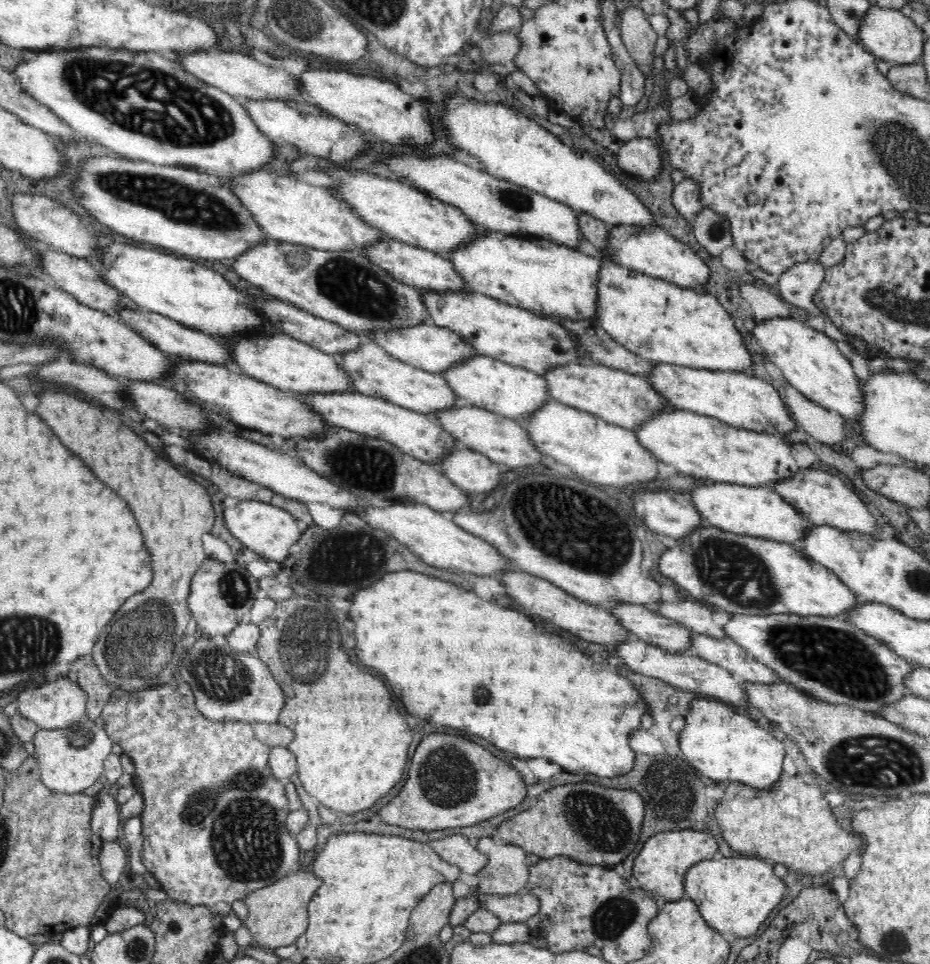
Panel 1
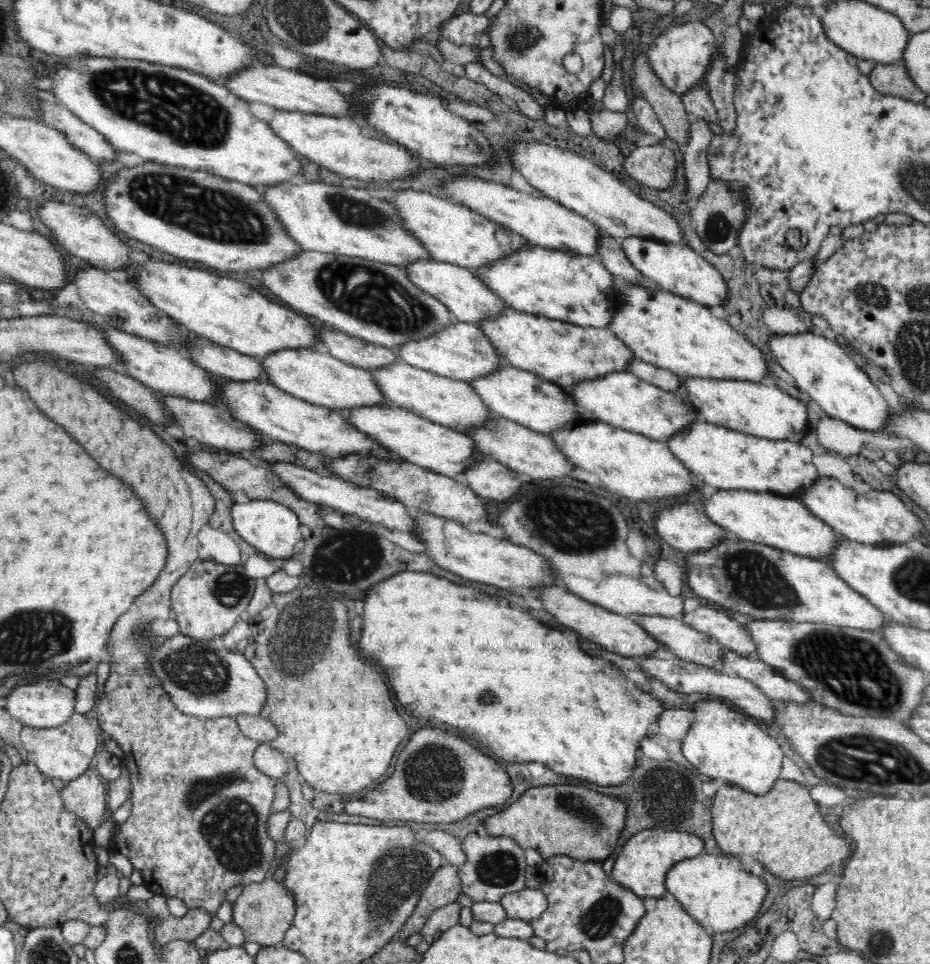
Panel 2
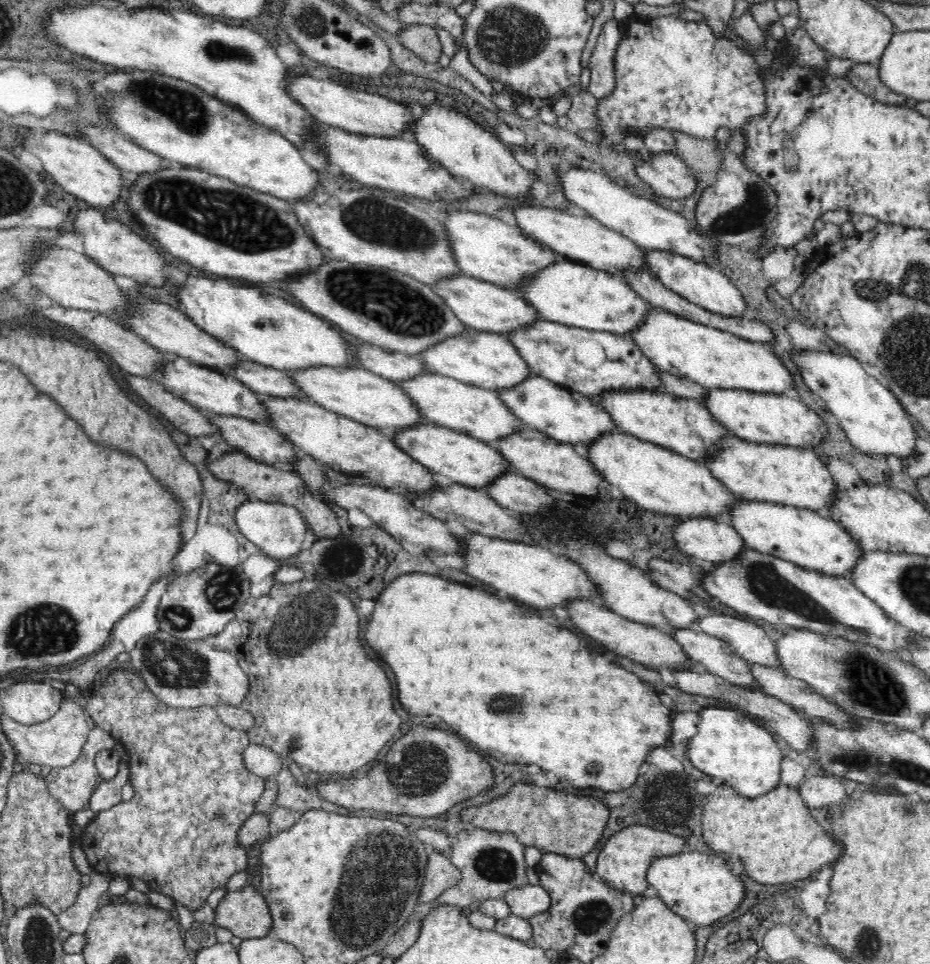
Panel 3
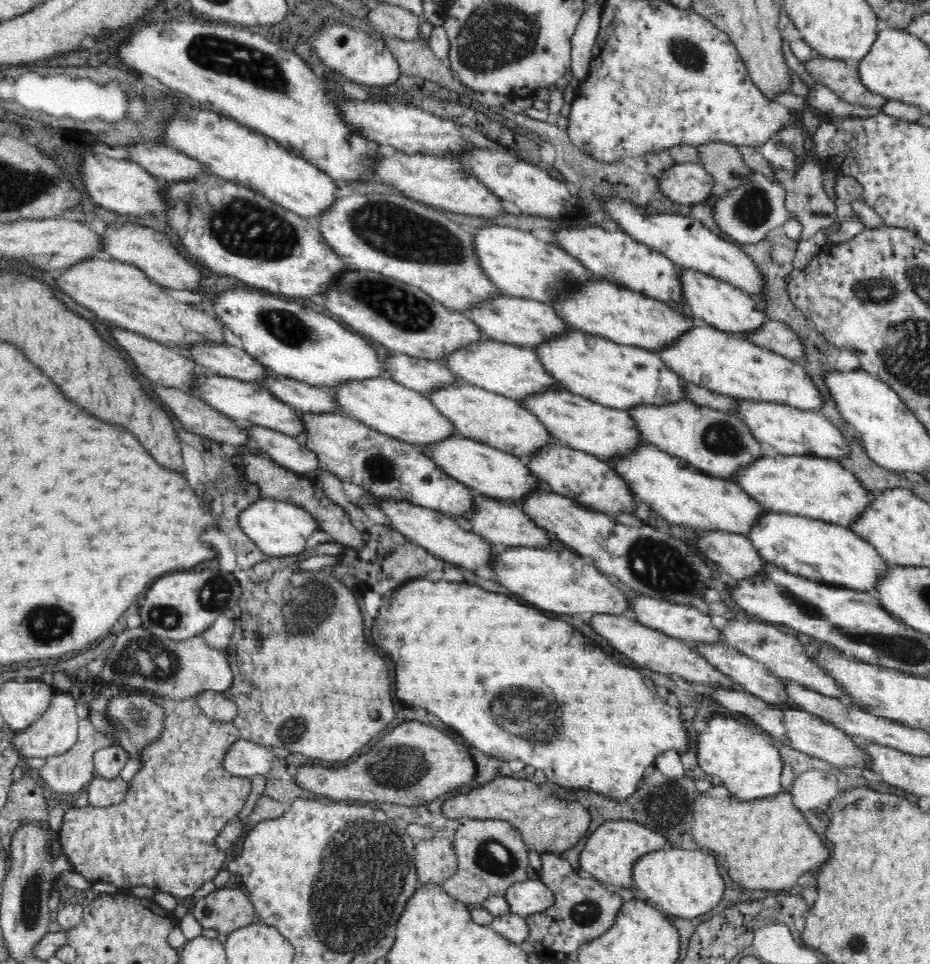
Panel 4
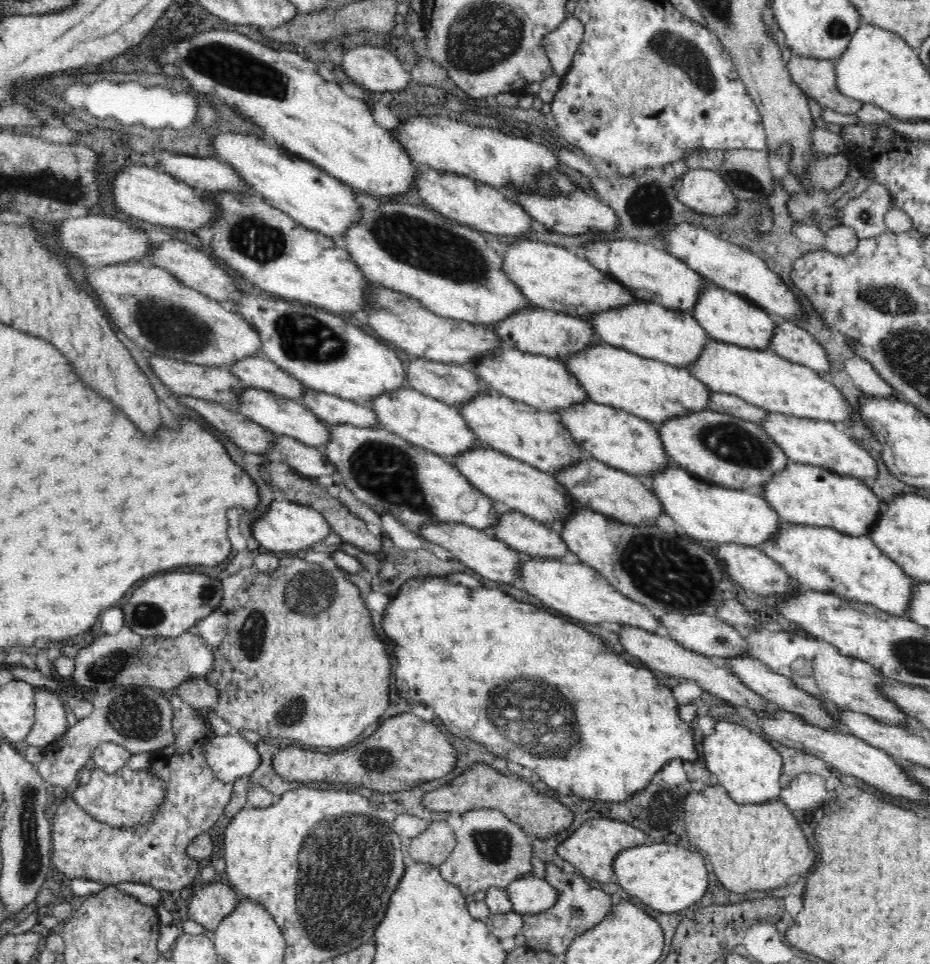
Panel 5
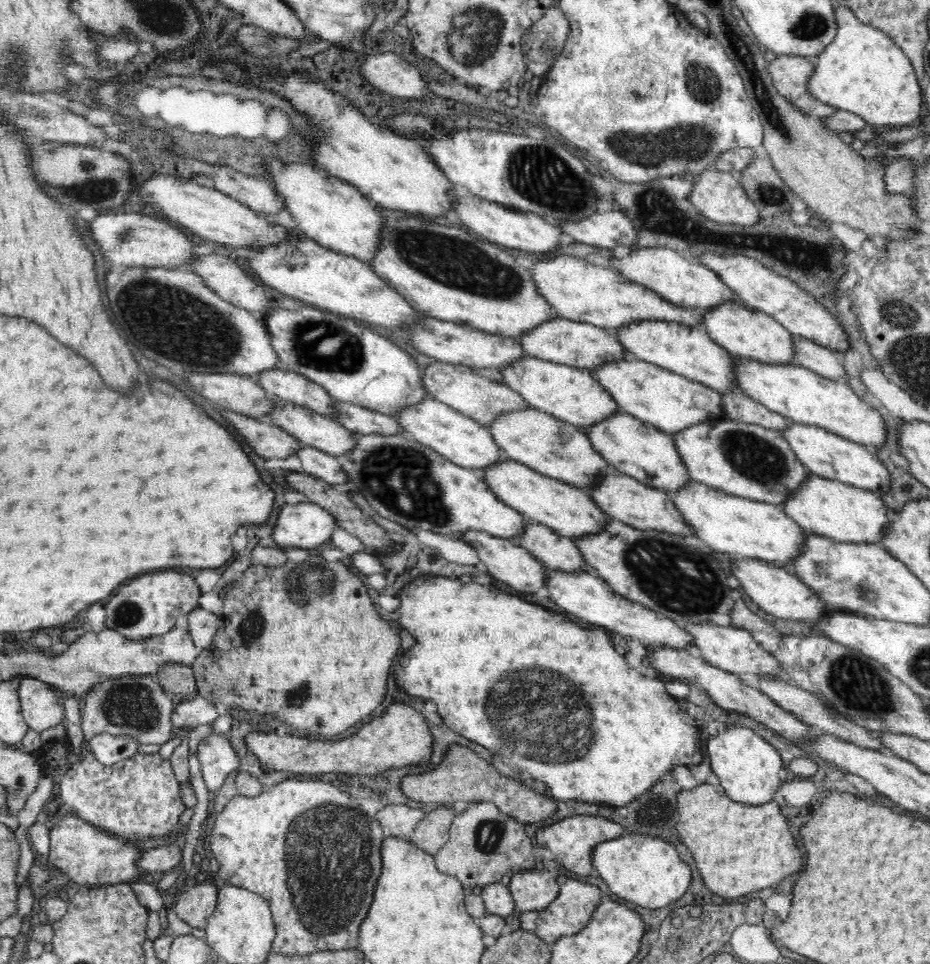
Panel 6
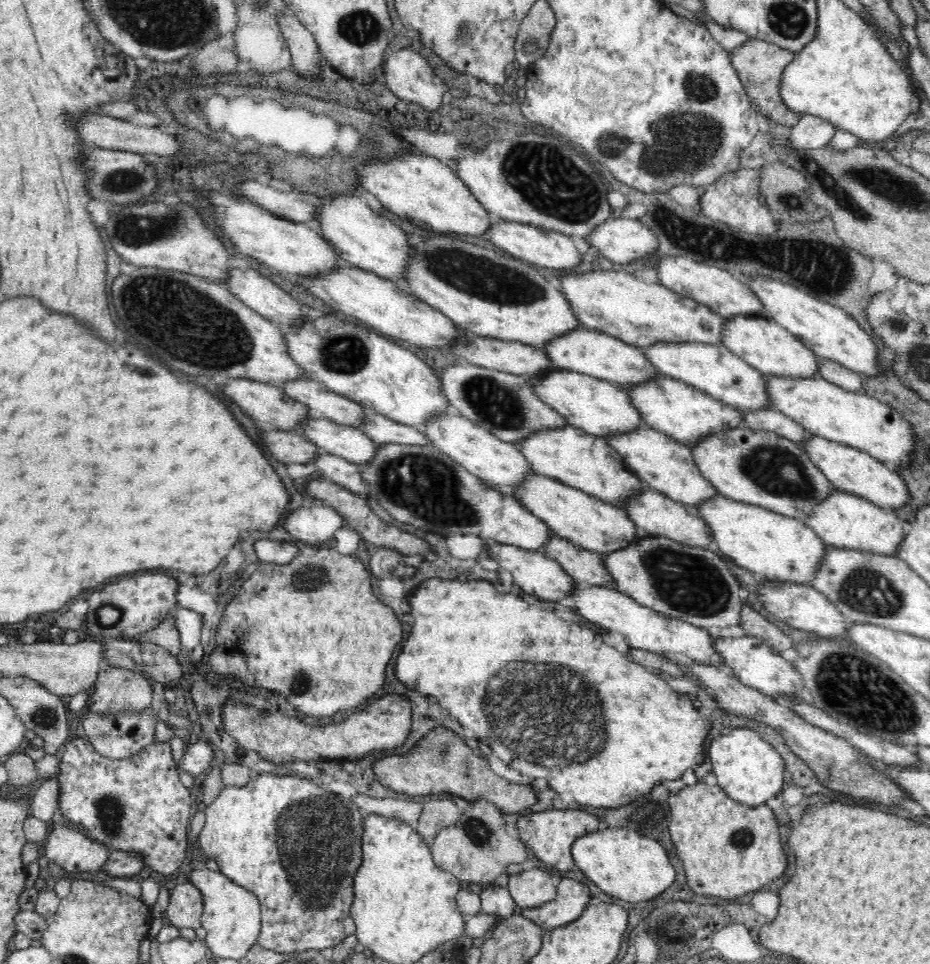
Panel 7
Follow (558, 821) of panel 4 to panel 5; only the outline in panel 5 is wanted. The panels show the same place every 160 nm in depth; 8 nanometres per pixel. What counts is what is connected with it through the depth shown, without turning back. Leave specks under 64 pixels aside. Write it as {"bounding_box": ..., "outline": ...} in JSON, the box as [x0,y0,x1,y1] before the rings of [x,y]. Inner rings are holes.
{"bounding_box":[422,763,574,840],"outline":[[[476,763],[450,784],[440,786],[438,790],[426,792],[422,796],[422,803],[434,812],[468,812],[476,808],[495,808],[503,812],[512,822],[520,825],[531,838],[544,840],[568,830],[574,820],[574,813],[560,801],[546,797],[532,787],[529,780],[515,779],[506,776],[490,767],[490,764]]]}

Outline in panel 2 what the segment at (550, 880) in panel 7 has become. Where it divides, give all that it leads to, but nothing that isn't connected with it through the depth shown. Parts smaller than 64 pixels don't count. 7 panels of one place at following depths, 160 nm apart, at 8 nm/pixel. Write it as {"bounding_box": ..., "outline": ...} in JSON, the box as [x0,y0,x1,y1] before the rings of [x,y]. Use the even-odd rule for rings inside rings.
{"bounding_box":[501,888,547,921],"outline":[[[524,888],[521,892],[510,892],[501,900],[506,909],[507,918],[531,921],[539,917],[547,908],[546,896],[539,890]]]}

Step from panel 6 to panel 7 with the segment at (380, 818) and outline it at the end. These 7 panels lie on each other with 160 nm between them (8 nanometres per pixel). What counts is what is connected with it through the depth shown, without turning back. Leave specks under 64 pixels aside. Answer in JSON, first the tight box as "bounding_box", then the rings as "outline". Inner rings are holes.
{"bounding_box":[351,795,422,825],"outline":[[[358,795],[351,799],[356,803],[357,809],[363,814],[374,812],[386,817],[398,819],[414,825],[422,812],[422,805],[411,801],[409,797],[397,795],[396,798],[373,798],[366,795]]]}

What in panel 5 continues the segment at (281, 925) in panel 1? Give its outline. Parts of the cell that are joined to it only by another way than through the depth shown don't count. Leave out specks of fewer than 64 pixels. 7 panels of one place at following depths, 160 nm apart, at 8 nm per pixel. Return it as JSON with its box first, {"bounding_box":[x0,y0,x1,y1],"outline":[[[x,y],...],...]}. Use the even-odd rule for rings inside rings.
{"bounding_box":[187,879,239,931],"outline":[[[218,879],[210,882],[210,886],[202,884],[202,890],[198,894],[193,894],[192,902],[187,904],[187,916],[190,920],[200,922],[205,930],[214,931],[228,916],[238,902],[239,896],[229,884],[223,884]]]}

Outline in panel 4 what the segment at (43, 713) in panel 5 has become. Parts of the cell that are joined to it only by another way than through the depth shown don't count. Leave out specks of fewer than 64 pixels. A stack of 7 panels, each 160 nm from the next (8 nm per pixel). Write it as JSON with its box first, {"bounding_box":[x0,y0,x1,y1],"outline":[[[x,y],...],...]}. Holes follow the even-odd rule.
{"bounding_box":[12,693,79,760],"outline":[[[64,693],[54,694],[46,712],[34,724],[20,731],[19,734],[12,734],[14,749],[26,759],[41,758],[46,760],[49,757],[65,754],[77,742],[79,722],[74,698]]]}

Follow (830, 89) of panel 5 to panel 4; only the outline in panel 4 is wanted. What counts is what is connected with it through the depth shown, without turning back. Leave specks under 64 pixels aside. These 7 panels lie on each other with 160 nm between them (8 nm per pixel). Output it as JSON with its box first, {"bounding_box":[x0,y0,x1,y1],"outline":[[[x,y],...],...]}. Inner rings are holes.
{"bounding_box":[804,56,889,108],"outline":[[[816,56],[804,62],[805,69],[813,80],[828,86],[834,94],[850,104],[866,108],[880,107],[889,100],[877,95],[860,83],[857,78],[856,64],[848,65],[840,59],[827,59]]]}

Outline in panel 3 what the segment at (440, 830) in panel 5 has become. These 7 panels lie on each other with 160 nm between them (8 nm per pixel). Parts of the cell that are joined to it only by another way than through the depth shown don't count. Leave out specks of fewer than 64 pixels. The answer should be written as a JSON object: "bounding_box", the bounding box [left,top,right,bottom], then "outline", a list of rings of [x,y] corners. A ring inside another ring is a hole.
{"bounding_box":[419,849,461,902],"outline":[[[430,849],[419,902],[432,902],[438,899],[448,888],[458,884],[460,879],[461,872],[452,864],[450,858],[435,849]]]}

